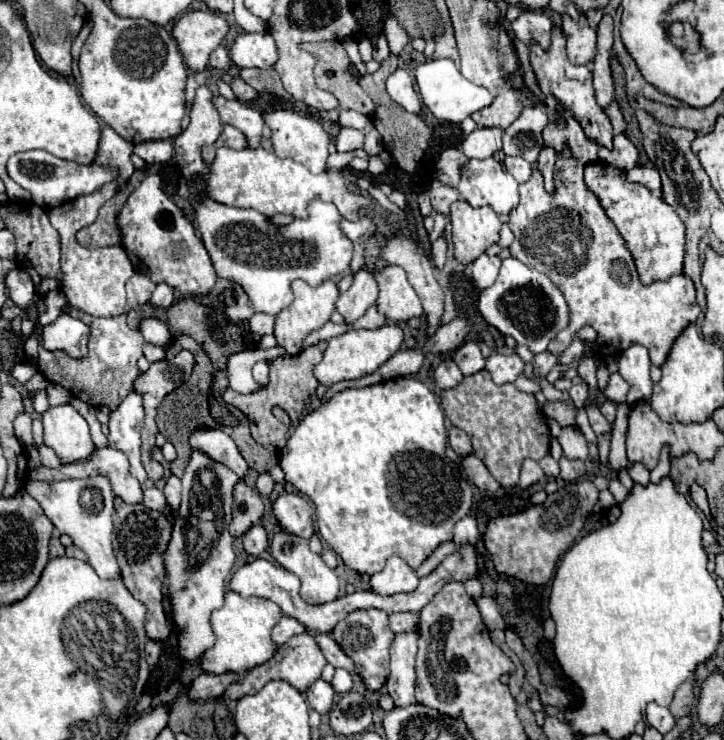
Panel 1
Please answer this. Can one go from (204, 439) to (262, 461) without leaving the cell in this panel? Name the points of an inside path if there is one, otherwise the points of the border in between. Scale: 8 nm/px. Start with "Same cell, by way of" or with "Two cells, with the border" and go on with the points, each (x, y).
Two cells, with the border (223, 428), (233, 438), (235, 444), (237, 444), (237, 448), (245, 462), (249, 465), (250, 471)

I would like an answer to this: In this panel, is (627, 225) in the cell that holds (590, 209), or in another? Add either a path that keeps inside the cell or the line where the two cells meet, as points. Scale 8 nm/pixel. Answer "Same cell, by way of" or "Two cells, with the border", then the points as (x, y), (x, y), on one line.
Two cells, with the border (584, 165), (585, 184), (597, 196), (605, 214), (617, 227), (621, 238), (625, 241), (627, 250), (629, 250), (633, 257), (640, 279)

